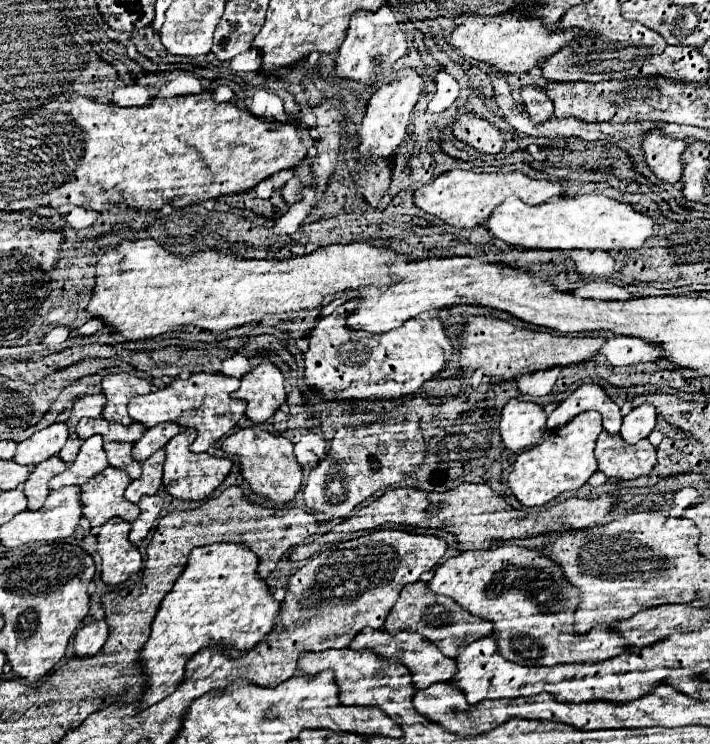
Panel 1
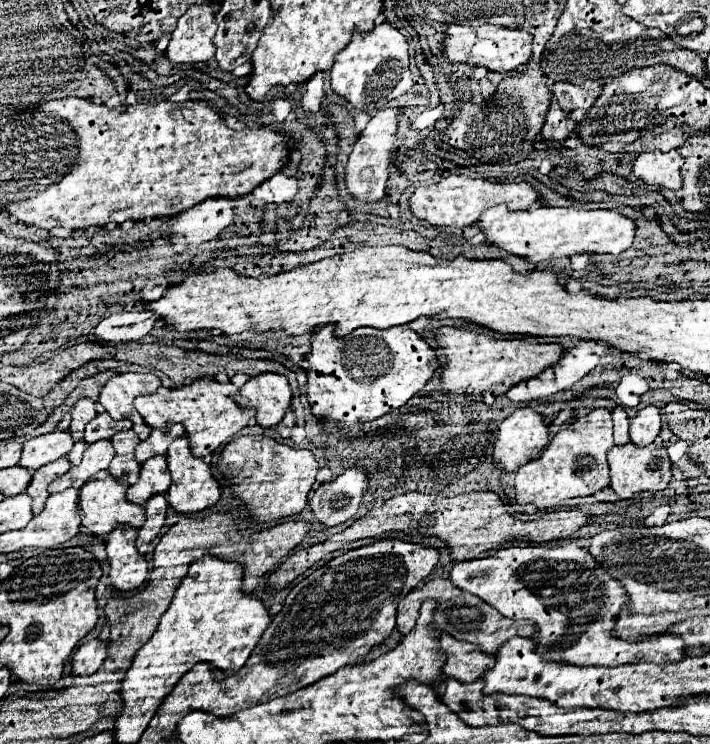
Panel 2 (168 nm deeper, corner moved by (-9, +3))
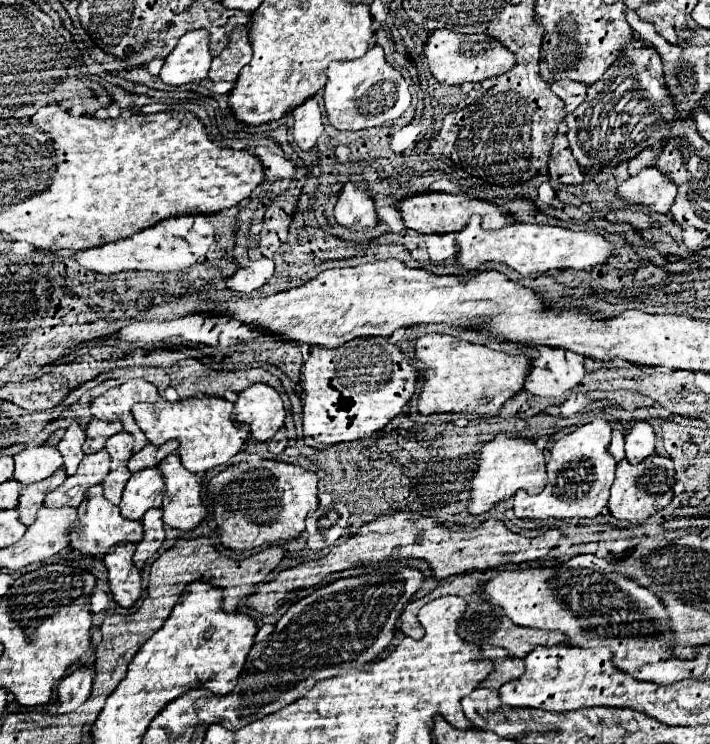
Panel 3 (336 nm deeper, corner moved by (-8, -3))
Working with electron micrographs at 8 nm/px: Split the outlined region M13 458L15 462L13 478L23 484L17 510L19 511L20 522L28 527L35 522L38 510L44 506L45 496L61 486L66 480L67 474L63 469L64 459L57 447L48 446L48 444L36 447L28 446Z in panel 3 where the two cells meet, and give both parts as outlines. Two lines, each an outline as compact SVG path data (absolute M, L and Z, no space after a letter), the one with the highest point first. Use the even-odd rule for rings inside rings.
M48 444L28 446L13 458L15 462L13 478L23 485L48 478L55 470L63 467L64 463L57 447Z
M61 467L55 470L48 478L40 480L40 482L23 485L17 506L22 524L28 527L35 522L38 510L44 506L45 496L58 488L58 486L61 486L66 477L66 471Z

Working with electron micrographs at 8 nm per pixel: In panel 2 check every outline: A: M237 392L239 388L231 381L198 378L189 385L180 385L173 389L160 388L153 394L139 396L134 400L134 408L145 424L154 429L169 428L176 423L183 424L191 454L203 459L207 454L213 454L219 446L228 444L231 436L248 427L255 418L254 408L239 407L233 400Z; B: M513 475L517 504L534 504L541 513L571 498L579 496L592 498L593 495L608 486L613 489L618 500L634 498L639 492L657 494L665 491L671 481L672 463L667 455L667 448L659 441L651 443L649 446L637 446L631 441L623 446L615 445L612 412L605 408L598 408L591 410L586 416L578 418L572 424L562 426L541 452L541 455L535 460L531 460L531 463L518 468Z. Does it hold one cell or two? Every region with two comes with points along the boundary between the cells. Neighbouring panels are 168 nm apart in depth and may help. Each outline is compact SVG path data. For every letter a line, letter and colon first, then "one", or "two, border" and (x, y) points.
A: one
B: two, border (615, 445), (606, 456), (610, 485)

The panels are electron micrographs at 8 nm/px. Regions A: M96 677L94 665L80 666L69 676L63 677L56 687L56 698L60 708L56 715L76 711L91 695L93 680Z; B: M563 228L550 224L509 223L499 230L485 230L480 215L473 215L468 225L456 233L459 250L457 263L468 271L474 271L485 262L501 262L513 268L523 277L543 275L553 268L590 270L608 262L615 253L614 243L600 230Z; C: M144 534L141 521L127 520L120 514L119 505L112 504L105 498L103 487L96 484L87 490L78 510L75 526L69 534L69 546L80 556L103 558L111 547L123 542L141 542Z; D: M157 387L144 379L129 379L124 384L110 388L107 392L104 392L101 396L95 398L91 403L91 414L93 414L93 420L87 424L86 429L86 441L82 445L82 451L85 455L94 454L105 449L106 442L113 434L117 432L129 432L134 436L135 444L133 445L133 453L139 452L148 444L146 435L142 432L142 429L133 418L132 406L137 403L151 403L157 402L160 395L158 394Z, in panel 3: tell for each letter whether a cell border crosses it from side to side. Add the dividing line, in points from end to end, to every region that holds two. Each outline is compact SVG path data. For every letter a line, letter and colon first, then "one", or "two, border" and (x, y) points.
A: one
B: one
C: one
D: two, border (94, 419), (118, 420), (122, 423), (123, 430)

